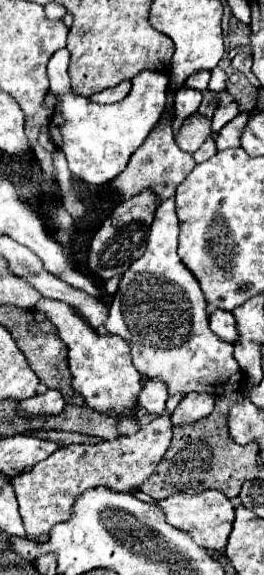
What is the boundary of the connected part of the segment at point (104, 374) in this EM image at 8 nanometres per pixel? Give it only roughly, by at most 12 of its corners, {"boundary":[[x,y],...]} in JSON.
{"boundary":[[35,305],[67,345],[73,389],[117,419],[141,429],[141,375],[127,343],[99,335],[71,305]]}

